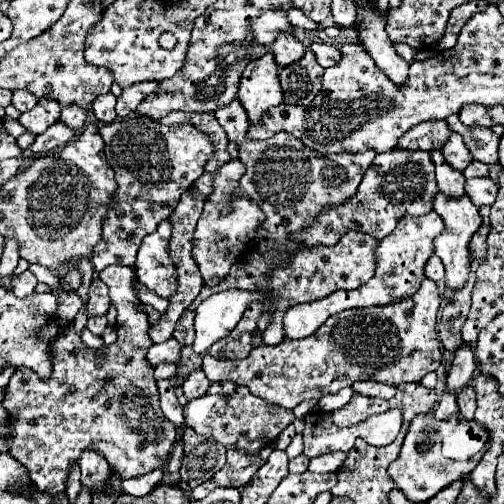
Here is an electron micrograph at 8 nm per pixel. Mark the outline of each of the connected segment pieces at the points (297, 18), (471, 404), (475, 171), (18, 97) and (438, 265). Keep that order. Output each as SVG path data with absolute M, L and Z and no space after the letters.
M287 10L285 12L287 14L287 18L289 18L289 22L293 24L293 26L297 26L297 28L305 28L305 30L313 30L313 28L321 28L321 24L317 24L317 22L313 22L311 18L307 18L301 10Z
M465 386L459 396L457 396L457 406L459 406L459 412L465 420L473 420L473 414L475 414L475 390L471 386Z
M471 162L467 168L465 168L465 172L463 172L463 176L465 178L473 178L473 176L487 176L489 174L489 166L485 166L483 162Z
M15 90L13 92L13 106L19 110L19 112L27 112L31 110L35 104L37 104L37 96L27 92L27 90Z
M433 254L433 256L427 260L427 264L425 264L425 276L427 276L429 280L433 280L433 282L443 280L445 268L443 268L443 262L439 260L439 256Z

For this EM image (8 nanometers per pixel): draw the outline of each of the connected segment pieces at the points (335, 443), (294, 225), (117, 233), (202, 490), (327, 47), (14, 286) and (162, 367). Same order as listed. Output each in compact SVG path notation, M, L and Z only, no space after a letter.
M311 412L305 416L303 430L303 454L307 458L315 458L327 452L349 452L353 442L357 440L357 432L353 428L339 428L331 422L329 412Z
M239 98L231 100L231 104L225 104L223 108L217 108L215 116L229 140L239 144L239 160L245 166L245 174L241 176L239 186L231 192L231 198L251 198L265 214L265 220L255 230L255 238L249 242L249 246L255 246L259 252L271 252L271 248L275 248L275 244L283 244L291 232L309 228L323 208L351 200L365 170L375 158L375 152L371 150L323 156L303 146L301 140L289 132L277 132L267 140L247 140L247 114L243 112Z
M145 116L119 118L113 124L103 124L99 134L105 142L107 162L115 172L119 198L103 224L101 242L93 250L91 264L97 272L111 264L135 264L143 236L155 232L157 224L171 216L181 194L205 172L205 162L215 148L211 138L193 124L163 126Z
M273 446L263 448L263 452L259 452L259 458L249 458L245 452L239 452L237 448L227 448L227 462L225 466L207 482L199 484L197 488L189 490L189 498L193 500L201 500L205 498L211 490L215 488L243 488L253 474L257 472L257 468L267 460L267 456L273 452Z
M313 42L311 48L313 48L313 54L315 54L315 58L319 60L319 64L321 64L323 68L333 66L333 64L339 60L339 50L337 50L335 46L331 46L331 44Z
M23 272L21 276L13 276L13 280L11 280L11 290L19 298L33 294L35 286L37 286L37 278L31 272Z
M175 362L157 364L157 366L155 366L155 380L163 380L163 378L173 380L173 378L175 378L175 372L177 372L177 364L175 364Z

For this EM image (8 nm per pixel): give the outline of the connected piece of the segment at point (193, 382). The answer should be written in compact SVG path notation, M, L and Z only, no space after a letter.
M199 370L199 372L191 372L191 376L187 376L187 380L183 382L183 394L187 400L195 400L199 396L203 396L209 388L209 380L207 376Z

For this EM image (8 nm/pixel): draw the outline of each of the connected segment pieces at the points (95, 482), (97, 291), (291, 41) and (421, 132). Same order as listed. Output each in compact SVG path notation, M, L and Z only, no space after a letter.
M89 450L83 452L83 456L79 458L79 468L81 468L81 484L91 492L99 492L105 486L109 486L111 468L101 454Z
M95 278L89 288L89 300L87 300L85 312L87 312L87 316L103 316L103 314L107 314L109 306L111 304L109 304L107 286L99 278Z
M279 32L277 40L271 44L271 52L275 54L275 62L283 68L287 64L297 62L299 56L305 54L305 46L291 32Z
M429 120L423 124L417 124L399 138L397 148L411 148L411 150L431 150L431 148L443 148L443 144L449 140L451 128L445 124L445 120Z

